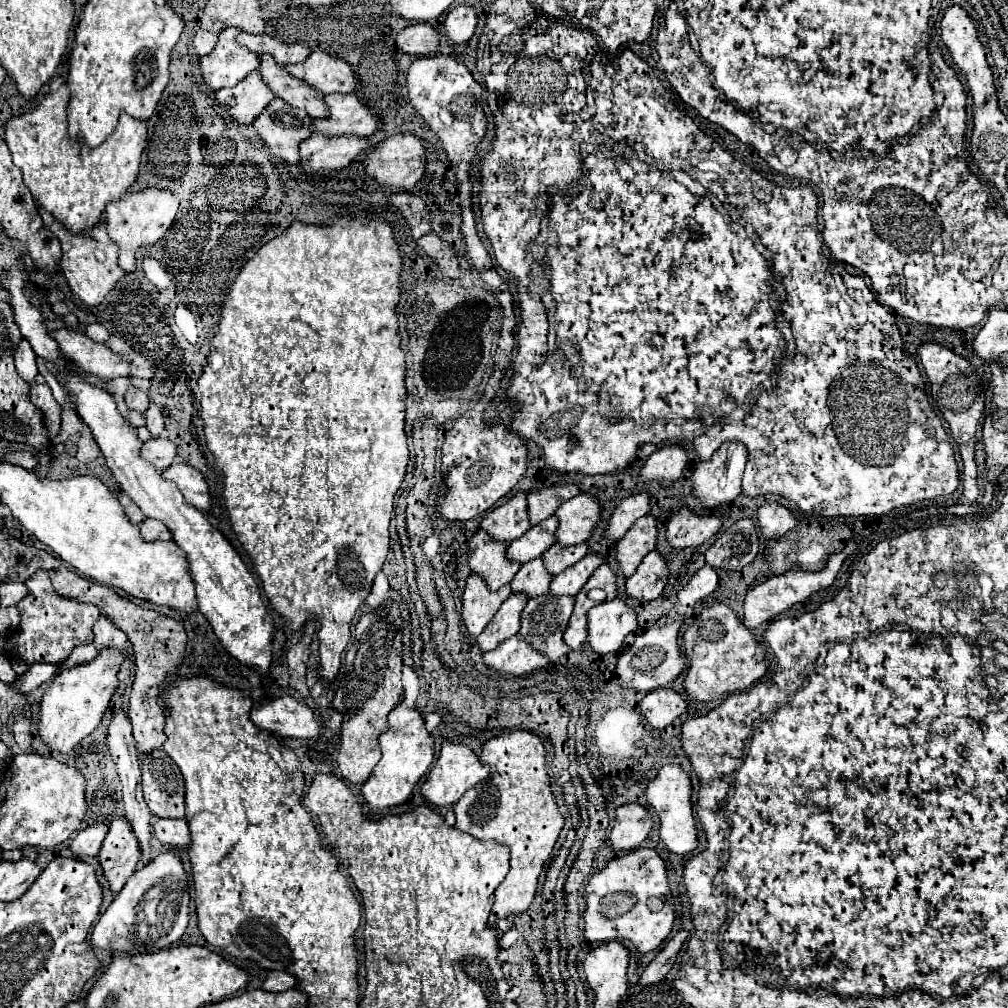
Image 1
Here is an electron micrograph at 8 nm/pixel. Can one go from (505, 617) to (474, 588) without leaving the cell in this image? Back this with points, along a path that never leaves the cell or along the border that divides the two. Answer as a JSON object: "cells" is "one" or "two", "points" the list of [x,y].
{"cells":"two","points":[[476,638],[491,622],[499,607],[512,594]]}

